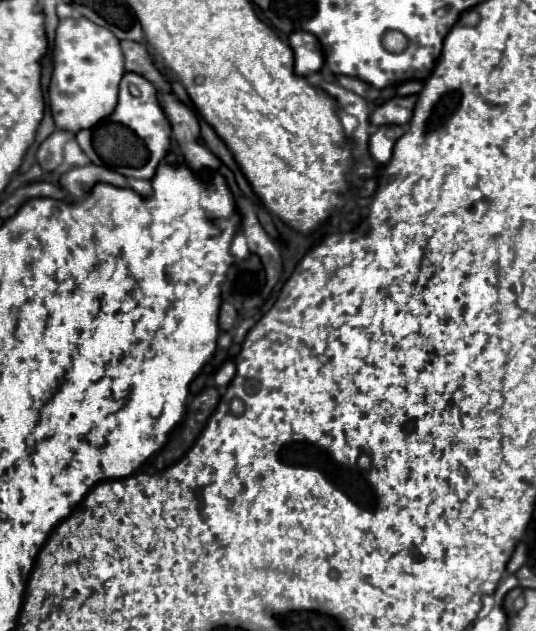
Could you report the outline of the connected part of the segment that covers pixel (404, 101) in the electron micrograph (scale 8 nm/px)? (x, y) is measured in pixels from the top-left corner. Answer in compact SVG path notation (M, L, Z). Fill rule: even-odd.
M416 95L394 97L372 111L370 123L372 125L406 125L412 119L414 105L416 105Z

